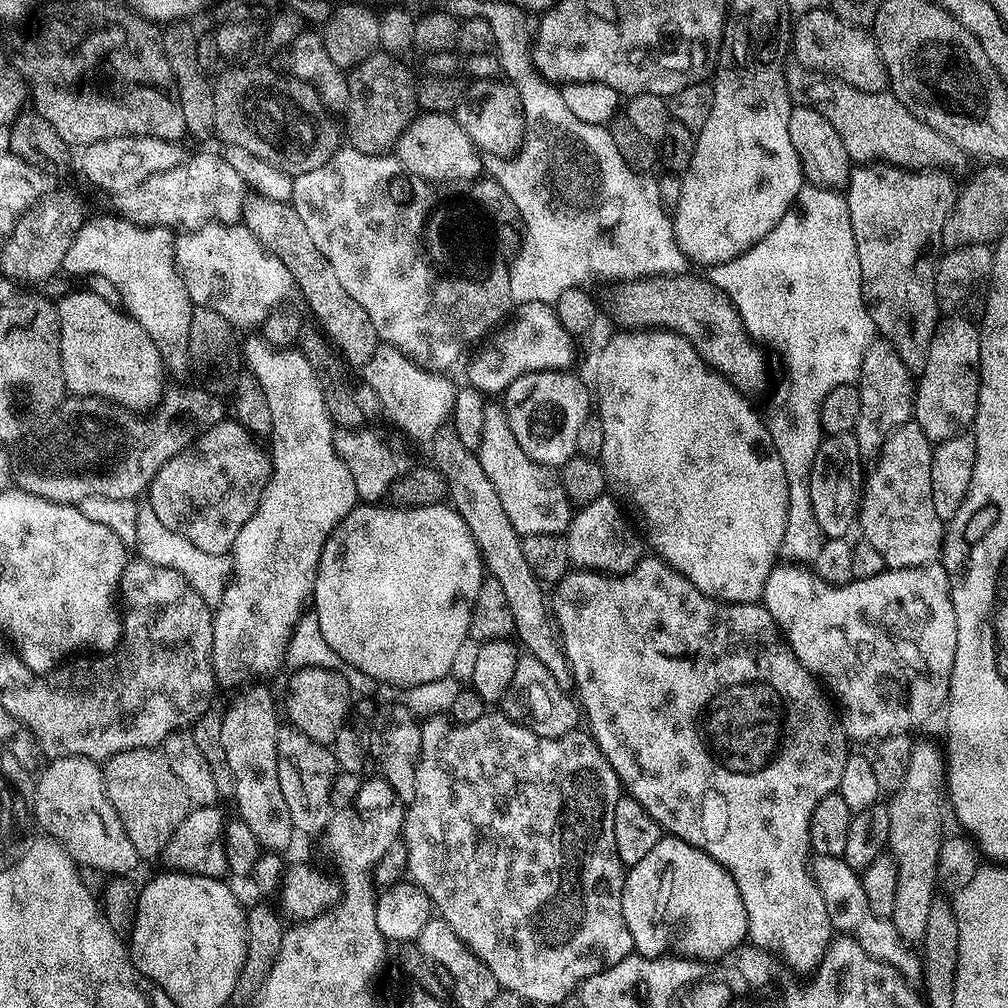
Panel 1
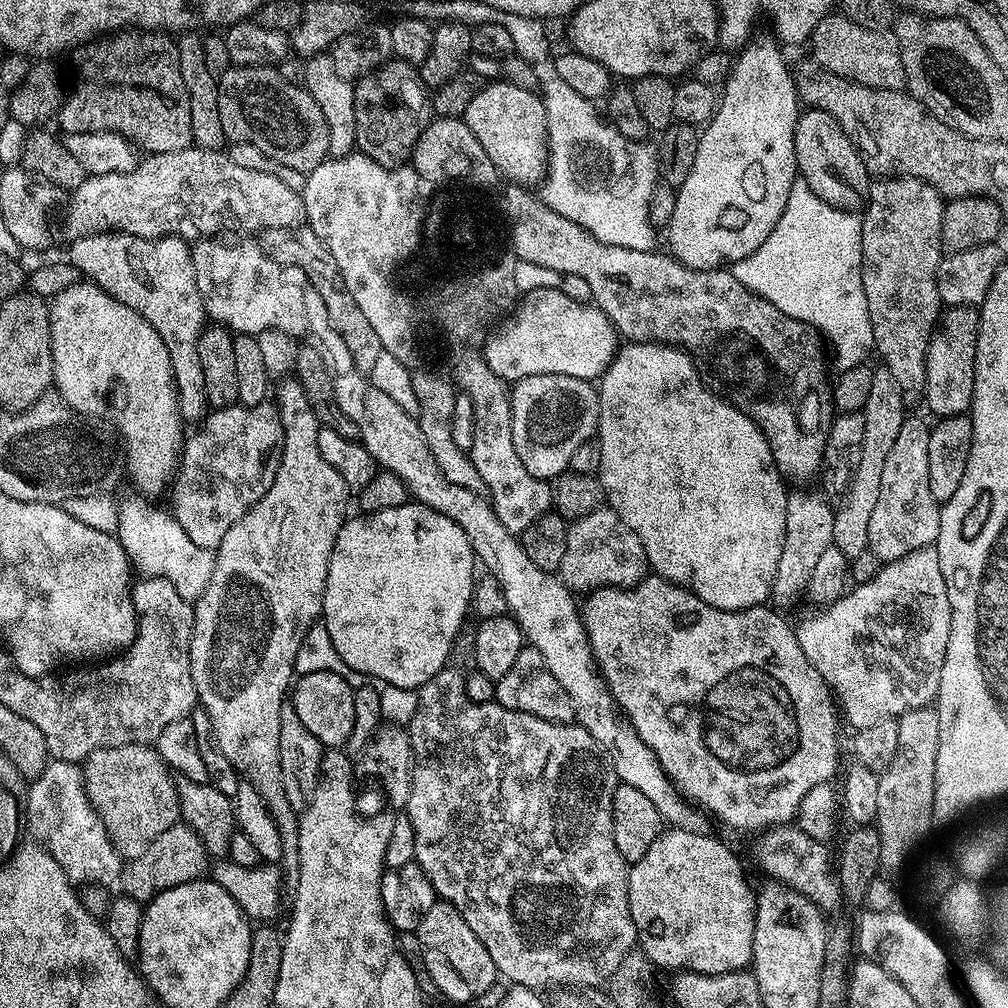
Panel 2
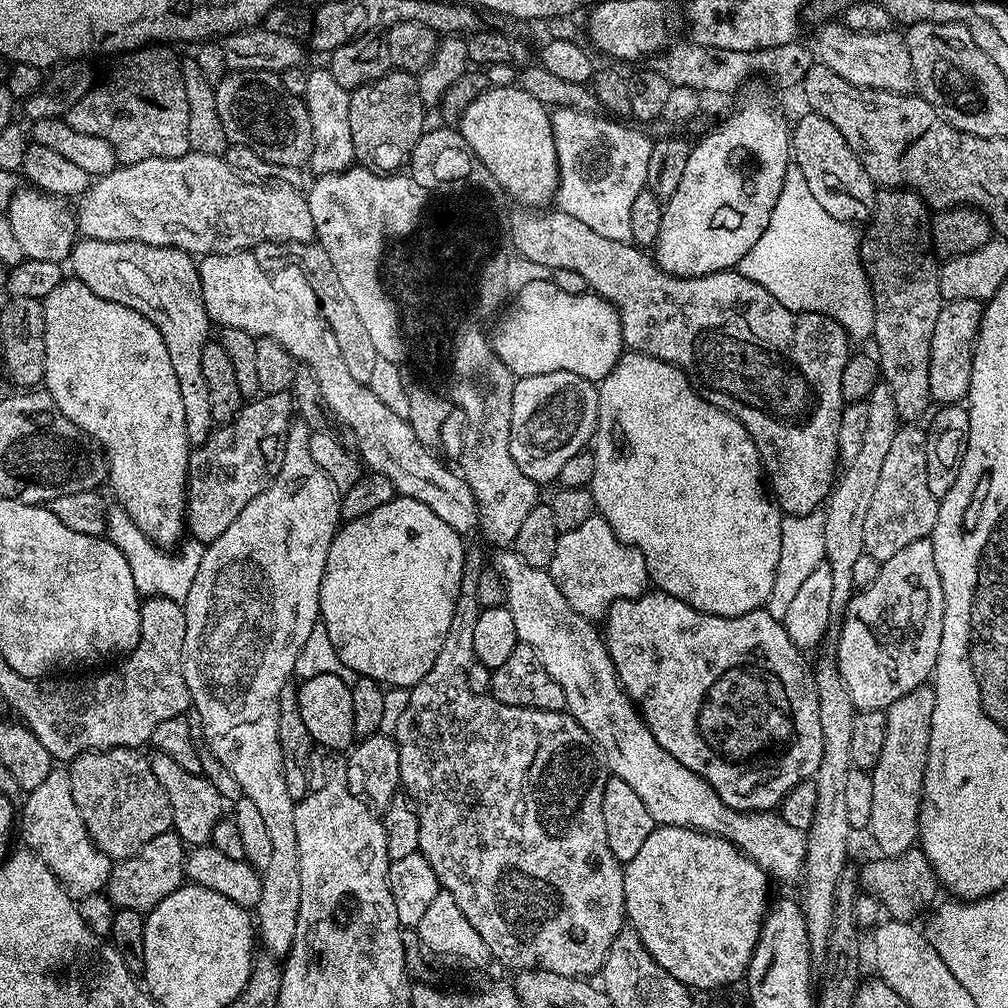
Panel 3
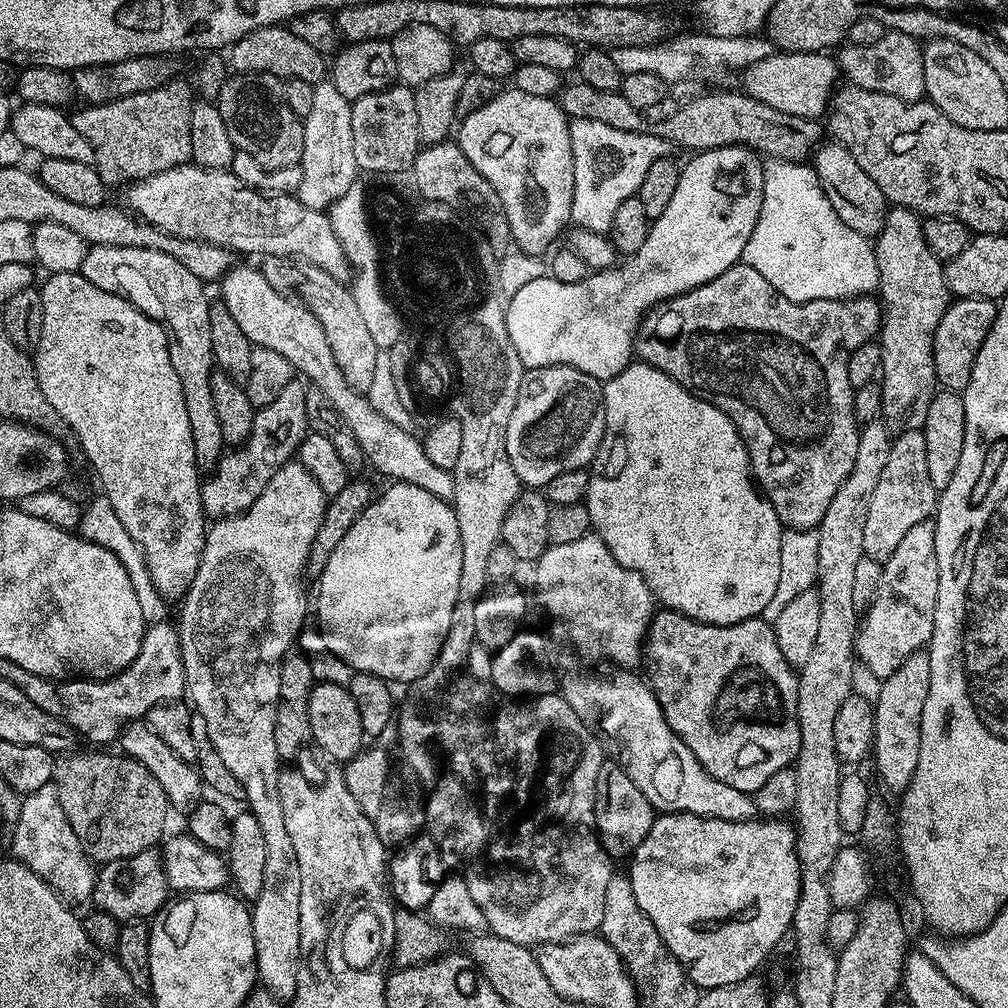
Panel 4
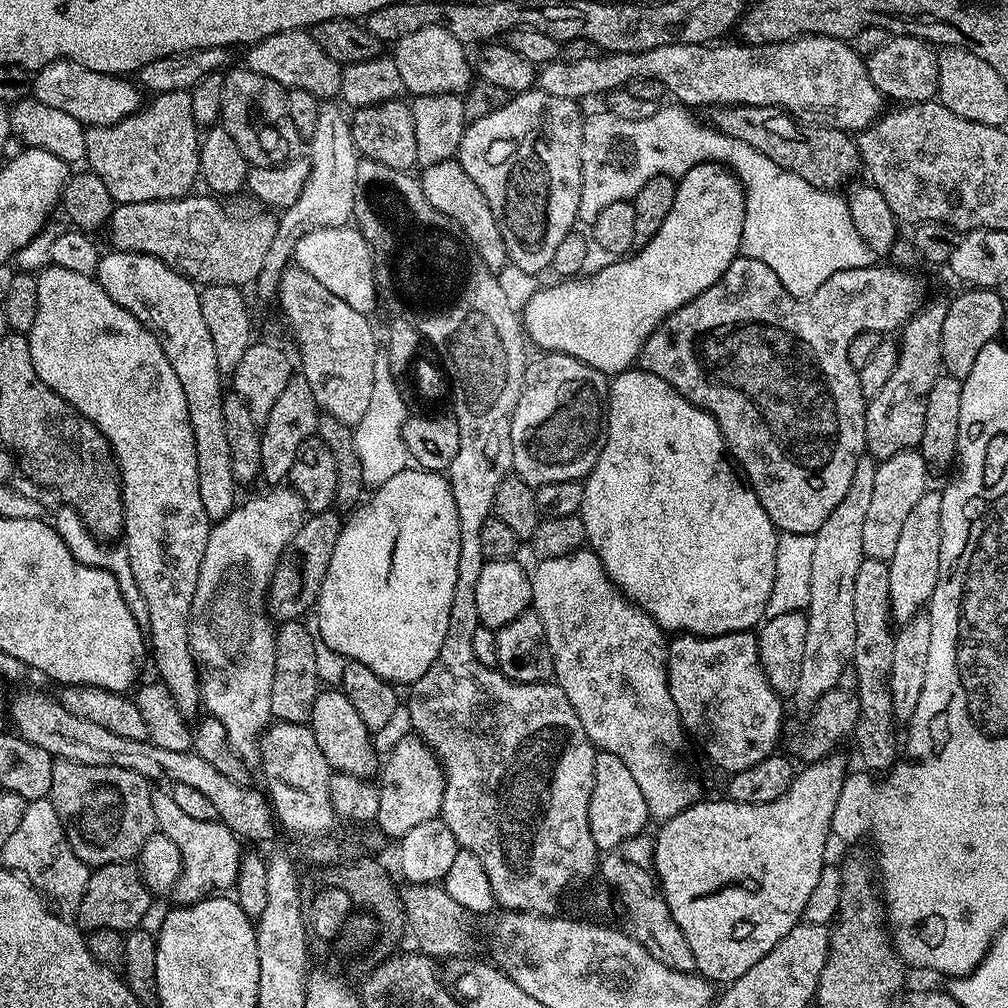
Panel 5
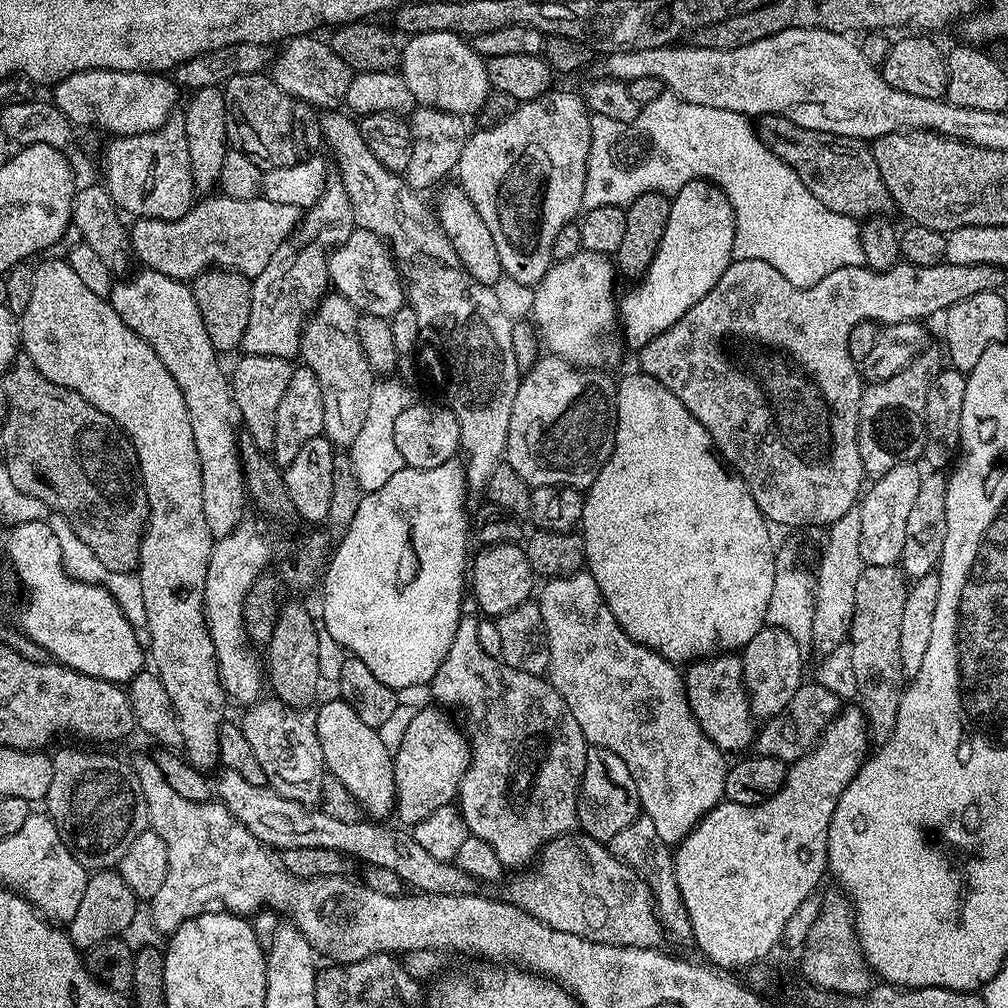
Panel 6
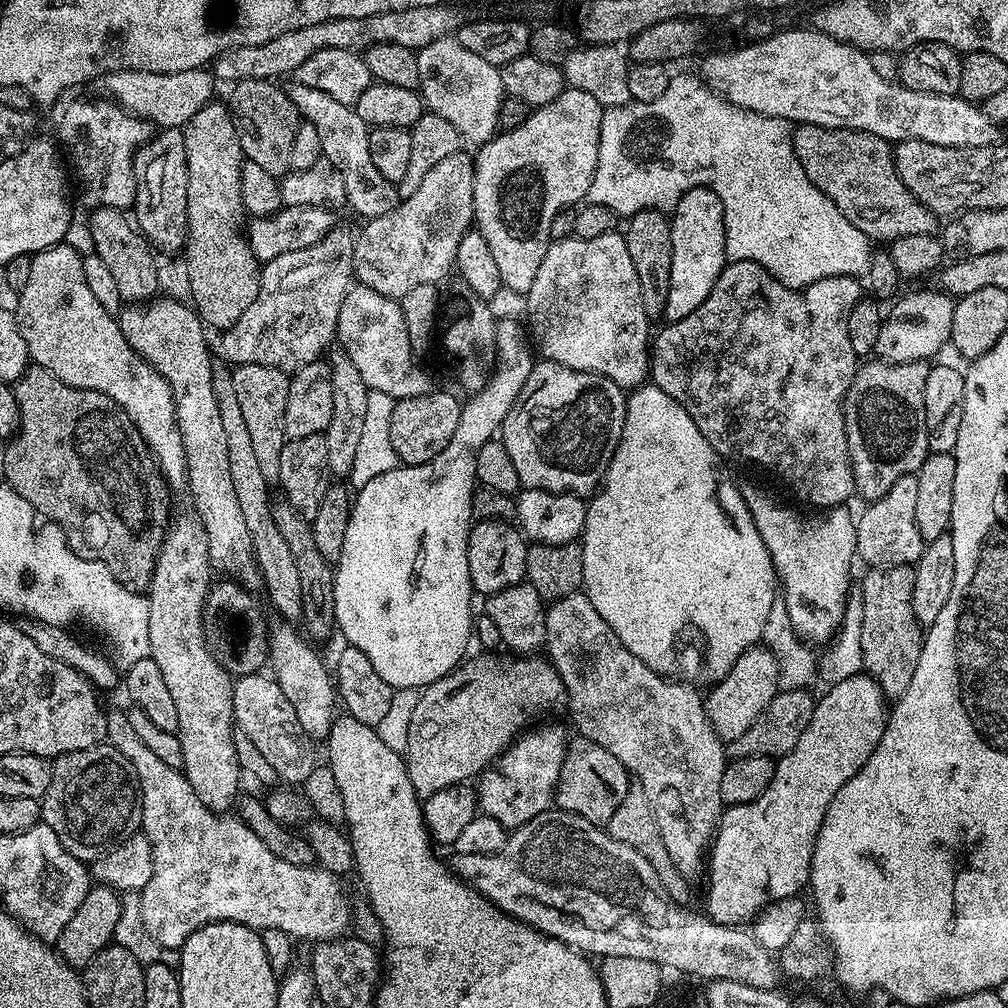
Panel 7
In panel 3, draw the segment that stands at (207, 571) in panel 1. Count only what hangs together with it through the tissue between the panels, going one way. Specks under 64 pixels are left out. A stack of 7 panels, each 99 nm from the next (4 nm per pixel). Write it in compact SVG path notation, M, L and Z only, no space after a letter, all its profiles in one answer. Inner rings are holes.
M119 506L107 509L105 518L106 539L118 550L122 550L122 558L130 562L130 574L134 574L134 586L140 591L141 597L161 596L170 598L175 604L183 605L184 599L190 594L190 586L194 586L194 574L198 574L198 566L202 562L204 548L195 543L188 542L171 556L171 551L165 550L161 545L155 544L126 514L126 510ZM185 547L185 548L184 548ZM196 547L196 548L195 548ZM184 548L184 549L183 549Z

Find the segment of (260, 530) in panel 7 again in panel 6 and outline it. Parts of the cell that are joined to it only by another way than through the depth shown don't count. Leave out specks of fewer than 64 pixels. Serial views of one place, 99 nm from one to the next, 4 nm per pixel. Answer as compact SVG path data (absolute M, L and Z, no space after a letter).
M288 604L279 609L276 625L272 631L272 637L268 639L266 651L266 680L272 683L271 695L281 700L287 708L304 710L304 707L316 696L316 691L322 687L320 671L318 670L318 634L316 633L317 621L312 621L312 616L300 604Z

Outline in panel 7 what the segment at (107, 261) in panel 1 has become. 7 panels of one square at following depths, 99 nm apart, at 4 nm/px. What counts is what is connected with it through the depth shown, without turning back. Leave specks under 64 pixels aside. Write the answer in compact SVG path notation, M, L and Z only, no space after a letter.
M152 298L147 302L125 303L118 313L120 329L126 342L130 342L134 351L139 352L147 364L154 366L154 370L158 370L158 374L162 374L166 378L166 382L174 394L176 421L180 427L180 433L184 435L184 449L188 463L186 488L196 495L194 512L206 530L208 557L216 566L225 564L228 568L240 568L243 564L251 565L253 563L252 543L248 537L242 509L238 507L238 497L234 494L234 486L230 479L230 461L226 455L226 433L222 431L222 417L218 414L218 402L214 398L214 382L212 381L214 357L208 353L208 340L204 337L206 325L196 315L195 307L189 306L187 303L184 305L180 300L160 299Z

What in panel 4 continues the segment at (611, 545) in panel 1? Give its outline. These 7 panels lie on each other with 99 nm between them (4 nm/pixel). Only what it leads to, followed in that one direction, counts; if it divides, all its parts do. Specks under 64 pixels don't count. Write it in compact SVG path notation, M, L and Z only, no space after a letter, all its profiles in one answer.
M589 534L575 542L549 544L534 562L536 588L540 591L540 604L564 627L568 640L588 660L613 660L620 670L636 670L641 667L648 626L654 615L654 597L644 576L618 562L614 554L602 542L602 538Z

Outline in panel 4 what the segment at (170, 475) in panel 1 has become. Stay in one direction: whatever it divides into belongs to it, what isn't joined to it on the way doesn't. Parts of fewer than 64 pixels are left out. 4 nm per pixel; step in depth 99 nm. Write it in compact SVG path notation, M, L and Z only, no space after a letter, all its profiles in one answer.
M293 378L286 382L282 394L278 394L270 406L256 409L256 417L244 443L225 451L216 467L211 469L209 476L212 477L209 480L207 477L200 485L205 517L218 521L244 512L258 498L258 494L266 490L266 482L274 478L277 470L297 455L300 444L310 431L306 418L307 393L305 381Z

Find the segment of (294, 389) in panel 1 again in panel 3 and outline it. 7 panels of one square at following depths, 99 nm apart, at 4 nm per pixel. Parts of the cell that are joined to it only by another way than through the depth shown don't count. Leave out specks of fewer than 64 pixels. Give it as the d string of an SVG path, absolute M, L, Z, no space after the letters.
M293 419L286 438L286 450L278 474L270 481L268 488L262 490L262 494L258 494L258 498L254 498L248 503L246 510L242 510L242 514L238 514L238 518L234 518L234 522L230 522L230 527L223 534L218 534L218 538L213 544L204 548L202 562L198 566L198 574L194 574L194 586L190 586L190 594L184 599L182 605L186 614L186 638L182 646L182 674L186 678L191 707L198 714L202 714L204 744L216 755L218 762L222 762L222 766L226 766L226 770L230 770L230 774L234 774L234 778L238 778L238 786L243 799L254 802L254 806L258 806L258 810L262 814L262 823L265 824L270 837L270 863L262 869L260 877L262 894L254 909L254 920L258 925L259 943L261 940L264 943L263 947L277 958L287 957L292 950L294 930L298 926L298 902L300 901L300 855L298 854L298 834L294 831L296 801L290 798L290 790L286 790L282 746L278 742L280 695L291 681L288 679L293 679L298 654L302 650L302 646L306 646L306 638L310 638L310 630L314 630L314 626L320 620L320 587L326 570L326 558L330 554L332 540L336 537L338 525L341 523L340 497L342 494L336 489L334 482L330 482L330 478L321 470L318 462L314 462L314 458L310 458L312 433L312 429L303 420Z

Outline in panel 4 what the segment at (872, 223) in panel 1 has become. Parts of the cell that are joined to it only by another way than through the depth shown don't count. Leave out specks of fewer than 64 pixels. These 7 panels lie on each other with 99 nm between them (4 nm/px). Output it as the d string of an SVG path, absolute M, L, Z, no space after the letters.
M889 207L884 229L874 237L878 262L878 299L882 305L882 319L878 333L880 346L880 393L882 419L893 433L914 432L923 429L926 410L938 391L934 374L934 330L942 322L950 303L950 293L944 277L944 264L926 246L921 217L909 208Z

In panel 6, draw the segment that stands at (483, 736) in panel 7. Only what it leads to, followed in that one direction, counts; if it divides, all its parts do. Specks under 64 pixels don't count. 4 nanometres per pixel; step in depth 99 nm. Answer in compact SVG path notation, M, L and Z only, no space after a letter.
M431 707L417 710L414 722L410 722L402 738L402 746L398 746L394 753L394 816L407 826L422 822L422 818L432 814L438 806L452 804L457 799L460 783L470 763L470 749L465 733L459 727L456 729L450 721L443 720L439 707Z

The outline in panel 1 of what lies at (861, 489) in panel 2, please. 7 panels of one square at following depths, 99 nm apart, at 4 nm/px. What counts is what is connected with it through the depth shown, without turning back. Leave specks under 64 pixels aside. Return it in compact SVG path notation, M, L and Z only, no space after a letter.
M874 342L866 350L860 367L860 409L854 435L858 442L861 457L872 458L895 428L909 423L914 416L914 376L898 358L892 345L887 342Z

